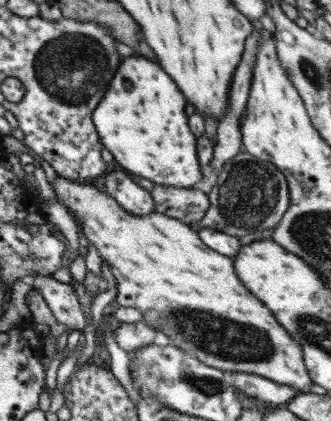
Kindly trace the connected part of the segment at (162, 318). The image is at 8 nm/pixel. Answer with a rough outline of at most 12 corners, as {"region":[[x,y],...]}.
{"region":[[90,183],[50,187],[115,302],[216,370],[308,392],[230,258]]}

